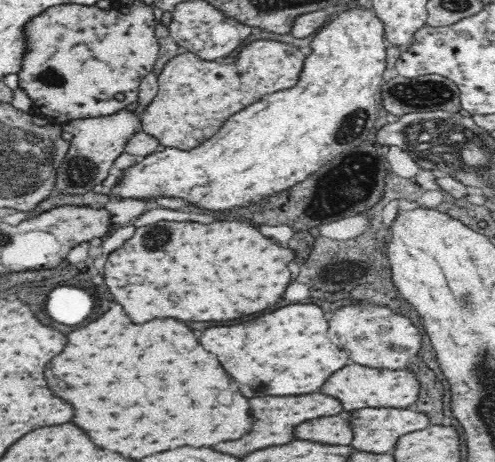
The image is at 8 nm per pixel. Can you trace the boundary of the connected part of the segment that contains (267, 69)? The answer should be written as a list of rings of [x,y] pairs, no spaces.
[[[255,40],[241,50],[241,76],[247,76],[247,62],[255,62],[255,74],[267,78],[275,74],[275,88],[271,92],[293,88],[303,70],[305,54],[283,42]]]

